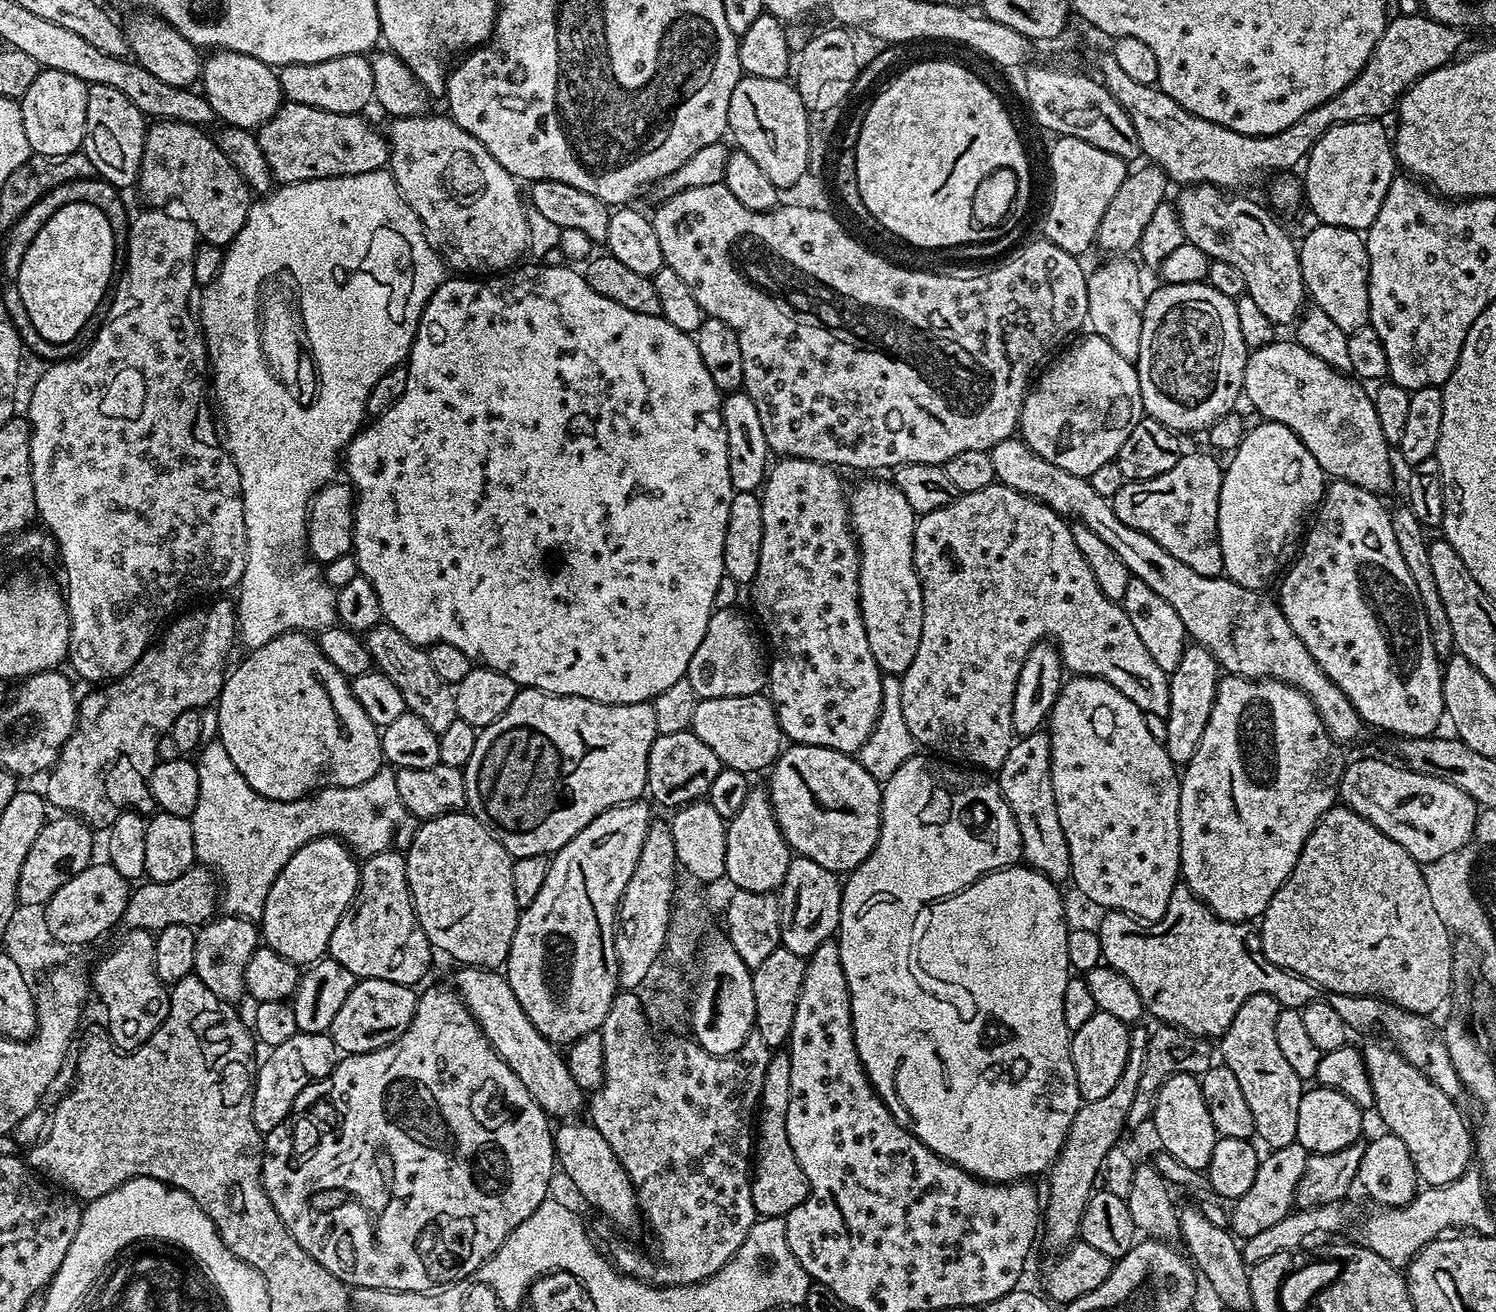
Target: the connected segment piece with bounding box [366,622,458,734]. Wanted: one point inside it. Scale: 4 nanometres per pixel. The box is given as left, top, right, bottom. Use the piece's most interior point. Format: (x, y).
(407, 665)

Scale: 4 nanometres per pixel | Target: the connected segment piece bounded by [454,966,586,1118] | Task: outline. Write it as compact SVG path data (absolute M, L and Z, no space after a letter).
M460 966L455 970L454 988L468 1008L468 1013L476 1019L476 1024L484 1031L484 1036L492 1043L494 1051L504 1059L506 1066L518 1074L518 1082L530 1090L540 1109L552 1118L575 1117L572 1115L579 1110L580 1103L583 1100L585 1103L585 1093L570 1074L568 1061L561 1049L551 1044L537 1030L534 1022L526 1018L526 1010L518 1006L518 998L514 998L514 990L510 990L507 979L499 971L486 968Z

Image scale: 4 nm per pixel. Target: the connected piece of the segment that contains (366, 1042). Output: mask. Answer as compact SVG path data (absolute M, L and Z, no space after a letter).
M382 978L357 979L354 990L346 994L346 1002L334 1014L330 1029L332 1041L344 1054L376 1052L390 1046L412 1025L417 995L417 989L407 984L386 982Z

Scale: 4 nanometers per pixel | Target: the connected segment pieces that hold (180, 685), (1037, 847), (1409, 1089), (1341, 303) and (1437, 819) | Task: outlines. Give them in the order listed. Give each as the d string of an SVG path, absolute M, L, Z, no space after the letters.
M231 603L216 604L209 612L192 612L183 616L173 619L163 629L159 639L145 650L142 658L125 676L97 687L92 690L96 692L89 696L79 697L76 730L62 746L60 756L47 773L48 781L42 787L42 795L53 809L60 808L56 810L79 816L96 830L107 829L124 811L134 809L142 814L157 811L148 780L158 763L160 741L171 733L178 714L204 710L219 701L230 668L228 659L232 656L232 647L238 644L236 613Z
M1044 730L1021 735L998 770L998 783L1016 819L1023 863L1040 872L1053 884L1063 885L1063 880L1071 877L1072 867L1070 846L1066 846L1066 834L1062 834L1062 822L1058 822L1058 806L1054 798L1051 735Z
M1368 1044L1362 1048L1365 1070L1368 1072L1370 1086L1375 1100L1374 1112L1380 1115L1380 1120L1385 1124L1387 1131L1406 1142L1406 1150L1410 1150L1410 1158L1414 1162L1414 1170L1421 1185L1429 1188L1446 1188L1458 1182L1464 1172L1469 1171L1474 1160L1474 1136L1470 1131L1470 1124L1464 1121L1460 1113L1461 1105L1451 1100L1426 1074L1422 1074L1406 1058L1400 1055L1395 1048L1384 1044Z
M1317 223L1298 244L1300 269L1311 303L1326 310L1326 318L1349 334L1370 324L1368 245L1357 229Z
M1378 758L1349 761L1340 776L1339 801L1375 828L1380 827L1382 834L1392 838L1421 864L1438 861L1471 843L1480 808L1470 795L1449 780L1395 764Z

